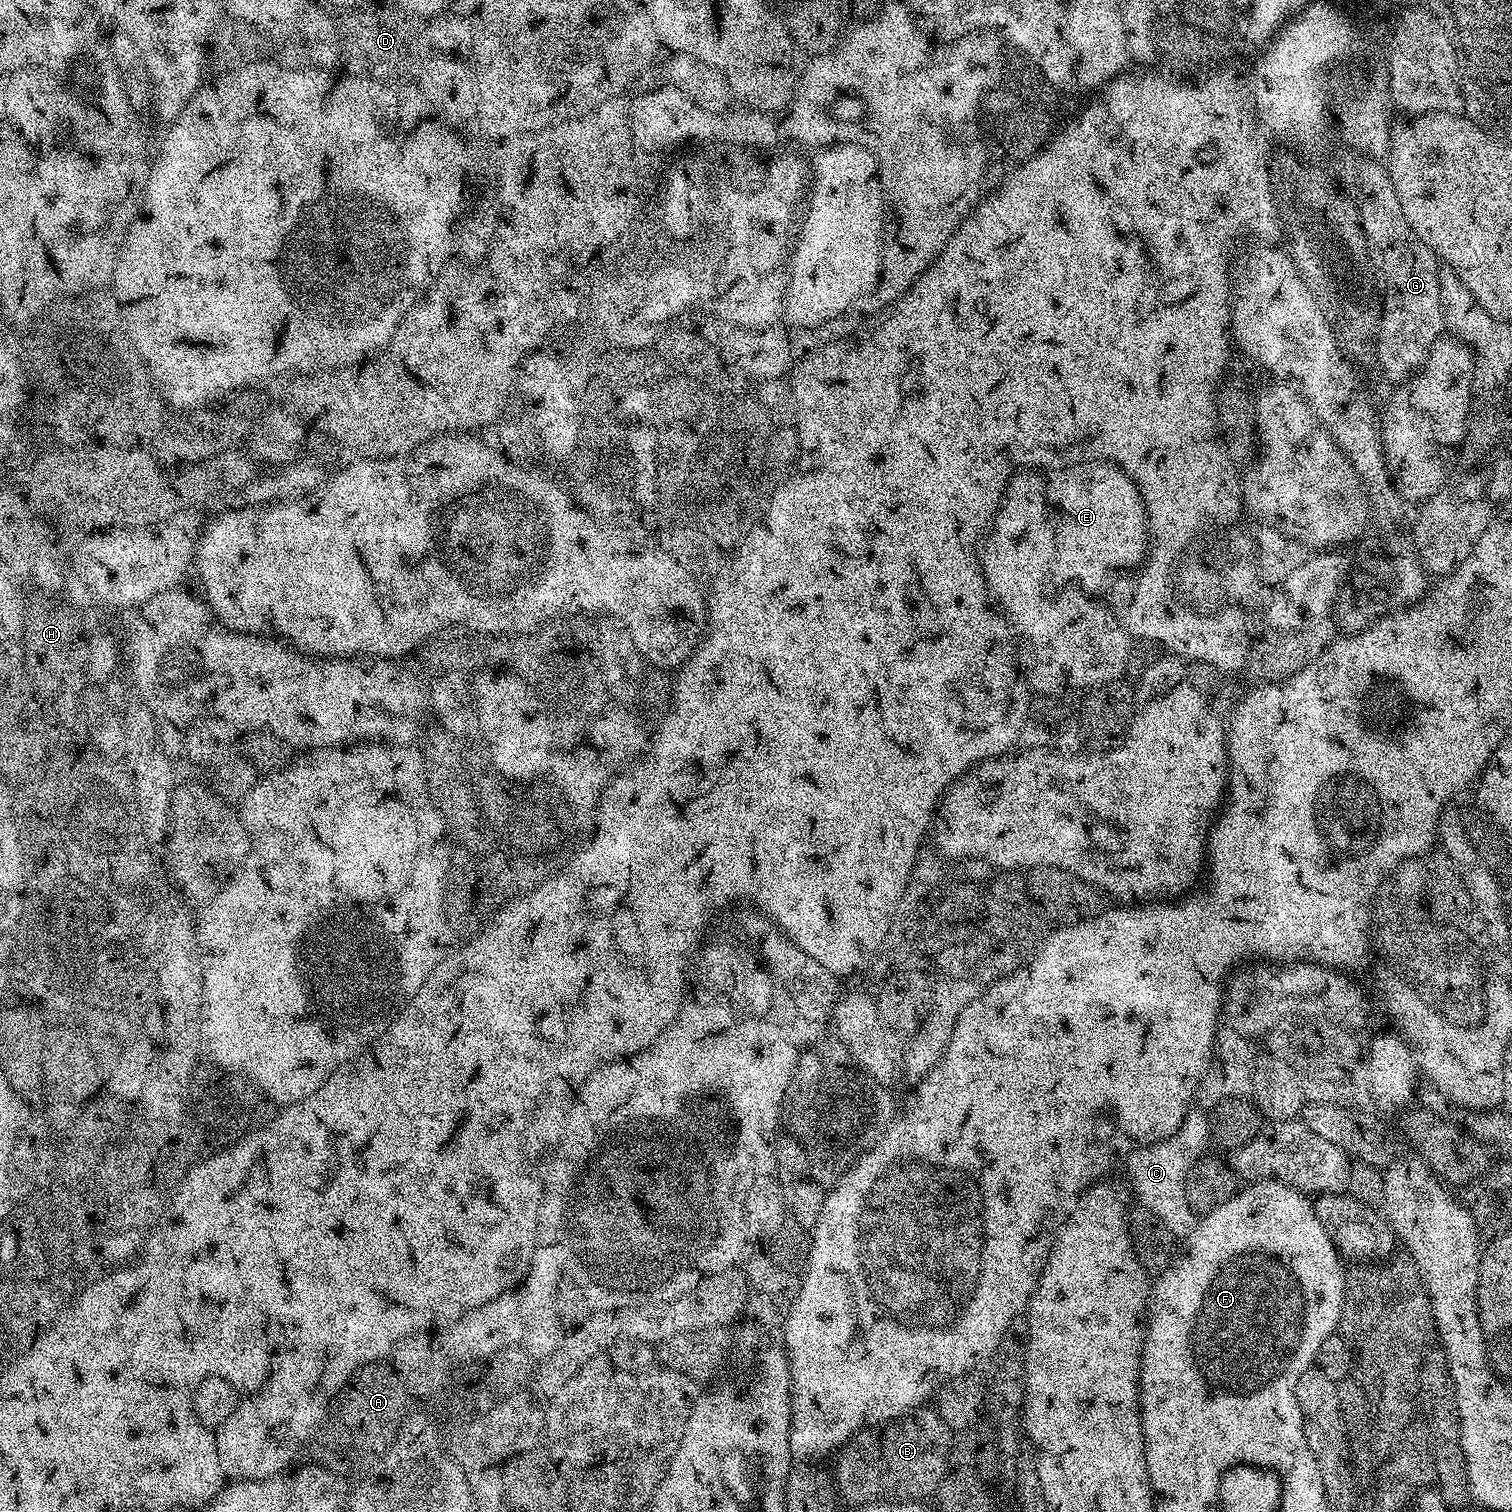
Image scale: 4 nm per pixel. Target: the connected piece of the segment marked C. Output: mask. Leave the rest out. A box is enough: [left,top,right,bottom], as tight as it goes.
[1126,1110,1212,1237]

